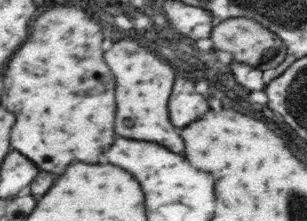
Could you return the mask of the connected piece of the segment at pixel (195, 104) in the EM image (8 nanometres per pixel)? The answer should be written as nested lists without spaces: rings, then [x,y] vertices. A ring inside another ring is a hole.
[[[175,79],[175,93],[171,93],[171,121],[185,127],[209,111],[205,99],[193,91],[193,83],[187,79]]]

